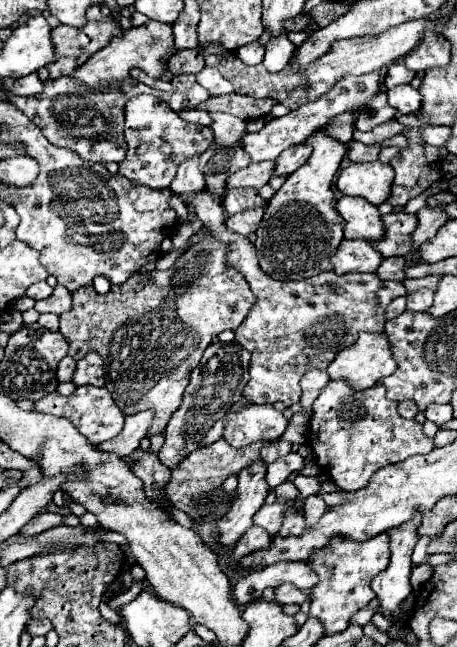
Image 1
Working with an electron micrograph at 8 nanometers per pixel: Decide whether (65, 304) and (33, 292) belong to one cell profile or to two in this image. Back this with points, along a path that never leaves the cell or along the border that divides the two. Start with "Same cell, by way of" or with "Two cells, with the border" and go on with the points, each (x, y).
Two cells, with the border (35, 301), (43, 300), (43, 298), (48, 298), (49, 296), (51, 296), (54, 288)

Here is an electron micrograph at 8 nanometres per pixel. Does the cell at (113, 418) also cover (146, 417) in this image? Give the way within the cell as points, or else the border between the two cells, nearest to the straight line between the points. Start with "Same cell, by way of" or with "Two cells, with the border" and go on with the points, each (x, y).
Two cells, with the border (96, 444), (102, 444), (104, 441), (111, 440), (111, 438), (120, 434), (126, 416)

